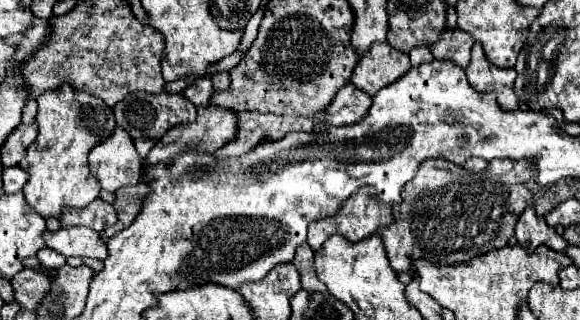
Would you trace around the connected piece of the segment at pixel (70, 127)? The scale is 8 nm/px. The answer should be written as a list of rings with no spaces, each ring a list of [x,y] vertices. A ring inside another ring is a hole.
[[[66,82],[58,90],[44,92],[36,98],[38,102],[38,114],[36,114],[36,126],[38,135],[36,146],[30,146],[26,150],[26,158],[22,160],[22,168],[30,174],[24,194],[26,200],[38,214],[44,218],[56,216],[60,218],[62,206],[86,206],[90,204],[98,192],[98,180],[90,172],[88,154],[90,150],[102,142],[102,138],[110,136],[114,132],[114,112],[110,106],[106,106],[100,98],[94,98],[86,92],[76,92]]]

